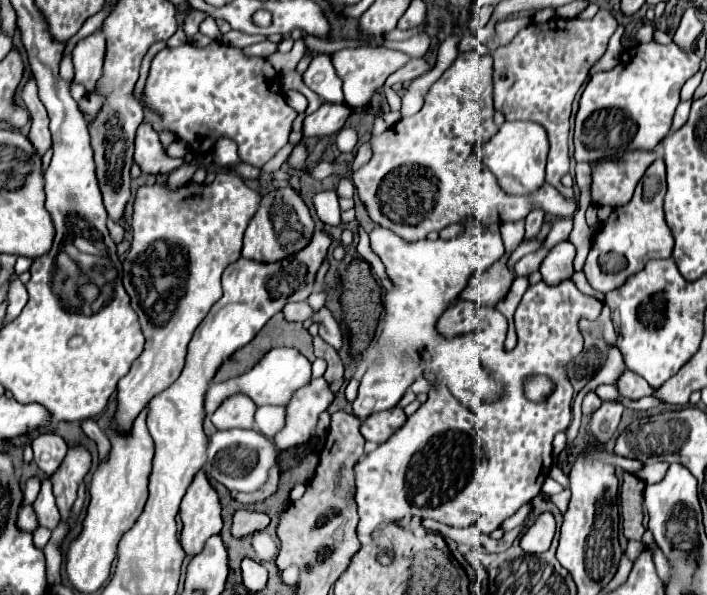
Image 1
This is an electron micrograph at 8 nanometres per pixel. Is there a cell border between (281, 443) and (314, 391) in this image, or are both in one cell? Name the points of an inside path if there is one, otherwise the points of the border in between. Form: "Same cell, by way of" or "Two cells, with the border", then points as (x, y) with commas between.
Same cell, by way of (300, 415)

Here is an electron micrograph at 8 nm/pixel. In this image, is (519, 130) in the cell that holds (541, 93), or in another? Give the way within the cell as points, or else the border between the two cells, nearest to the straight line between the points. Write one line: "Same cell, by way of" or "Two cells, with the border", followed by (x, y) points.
Two cells, with the border (506, 121), (534, 121), (534, 123), (539, 123), (546, 130), (547, 136), (550, 140), (550, 146), (545, 168), (545, 182)

